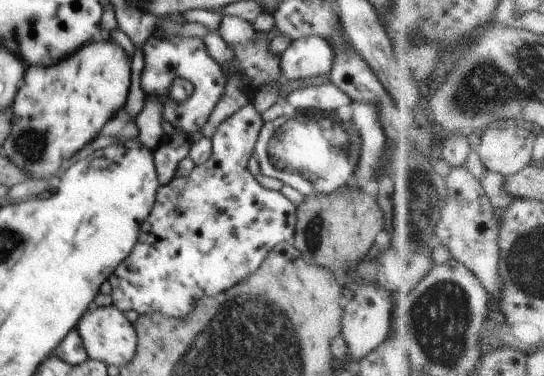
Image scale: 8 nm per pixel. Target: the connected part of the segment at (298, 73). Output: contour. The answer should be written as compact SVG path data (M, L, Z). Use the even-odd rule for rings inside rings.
M318 36L292 41L280 59L283 77L288 81L328 75L332 64L334 53L331 45Z

